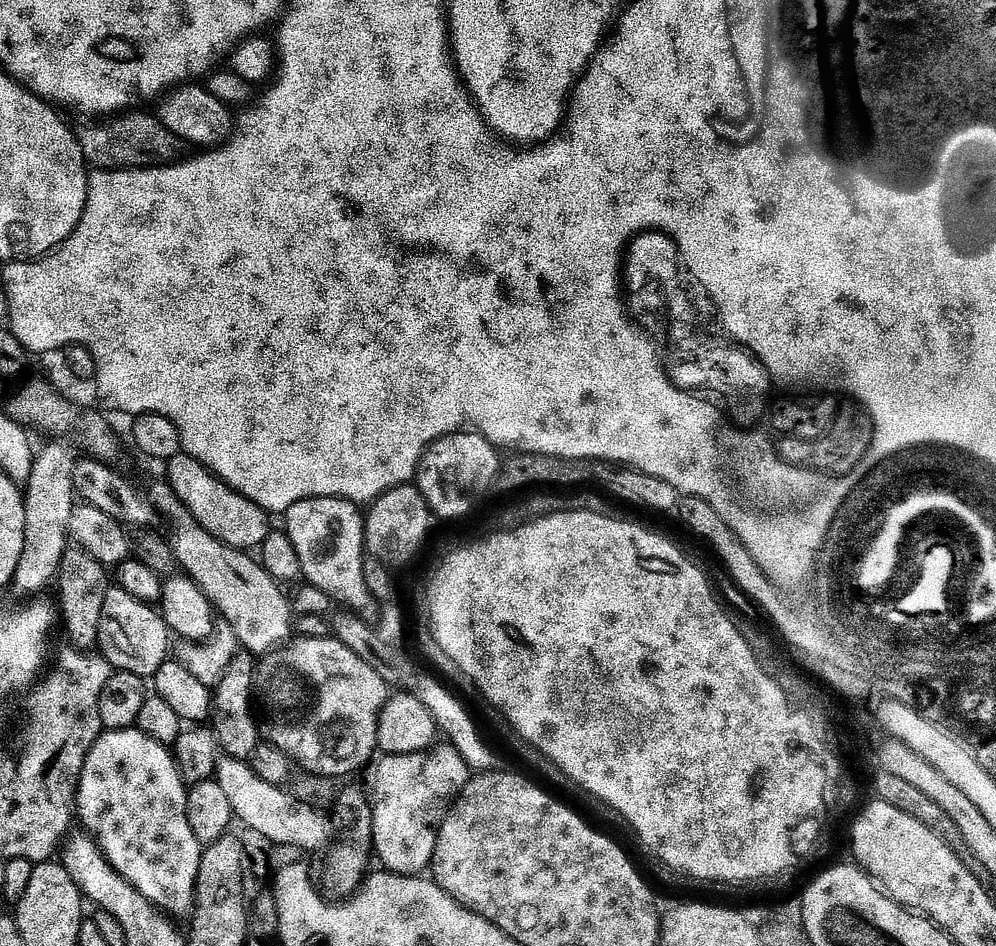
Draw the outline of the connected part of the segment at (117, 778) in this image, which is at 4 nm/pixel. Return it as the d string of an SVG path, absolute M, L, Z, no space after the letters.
M135 726L101 731L80 771L74 812L79 823L80 820L84 823L83 831L95 840L107 858L108 865L130 882L142 898L172 918L189 913L199 878L202 845L188 822L188 788L173 753L165 745Z

